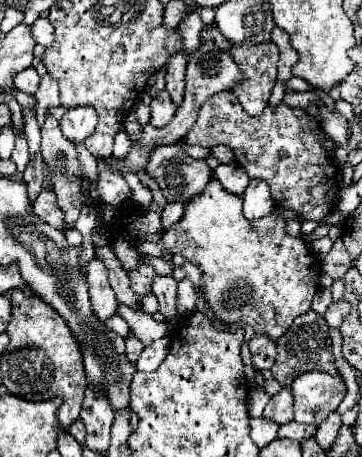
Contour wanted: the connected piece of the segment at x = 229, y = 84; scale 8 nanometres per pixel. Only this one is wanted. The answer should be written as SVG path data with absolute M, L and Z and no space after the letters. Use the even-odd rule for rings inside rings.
M201 43L199 49L189 57L189 63L187 63L187 87L185 87L185 99L183 99L183 105L177 109L173 121L169 121L163 129L157 129L153 125L145 125L143 127L143 135L141 135L141 141L139 141L139 147L133 147L127 155L127 159L121 163L117 159L107 159L107 165L111 171L121 171L121 169L127 169L131 173L137 173L139 169L145 169L147 165L147 159L149 159L149 153L153 147L157 145L171 145L171 143L177 143L181 139L185 139L187 131L193 127L193 123L197 121L197 113L201 109L201 105L213 97L215 93L221 93L221 91L231 91L239 81L241 81L241 71L237 69L235 61L231 59L229 53L223 53L223 51L217 51L217 45L215 43Z

